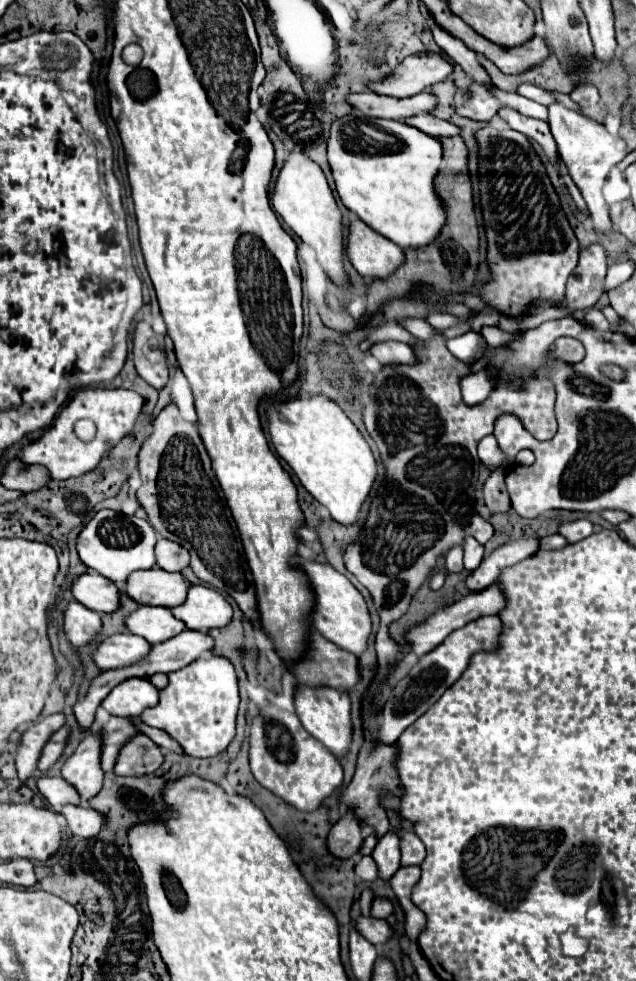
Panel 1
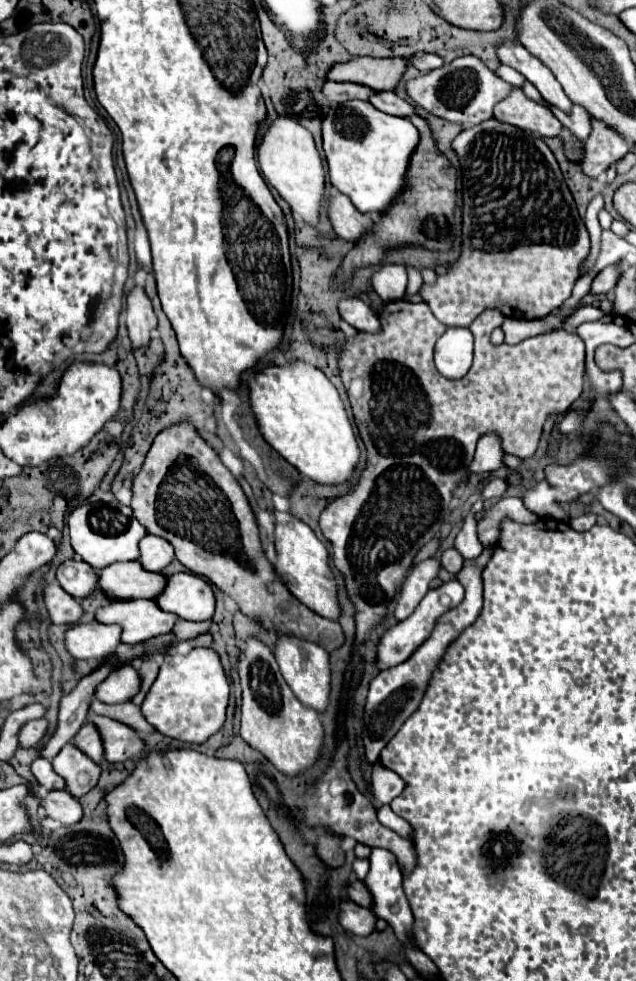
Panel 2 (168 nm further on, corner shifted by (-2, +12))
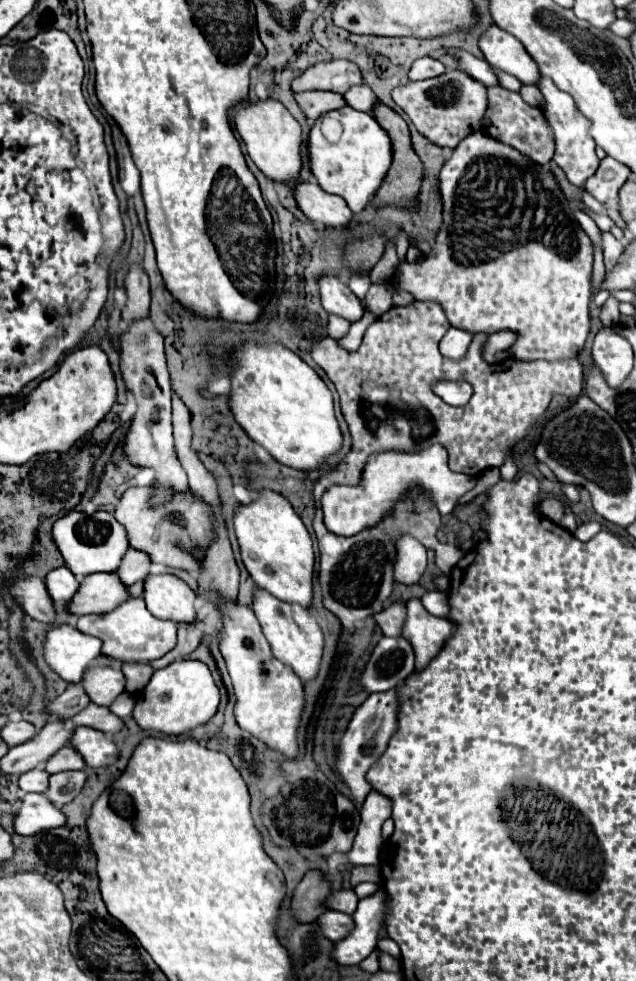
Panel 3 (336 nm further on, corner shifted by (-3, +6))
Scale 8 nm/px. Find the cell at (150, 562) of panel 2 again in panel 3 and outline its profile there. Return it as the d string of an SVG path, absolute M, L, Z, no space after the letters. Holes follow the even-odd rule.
M128 550L122 558L118 576L126 586L132 586L136 582L142 582L150 574L150 568L152 562L148 562L148 554L144 554L142 550Z

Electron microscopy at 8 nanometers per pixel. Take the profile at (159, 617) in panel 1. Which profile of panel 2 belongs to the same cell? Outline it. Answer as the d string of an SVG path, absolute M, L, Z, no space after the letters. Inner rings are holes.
M113 600L97 608L95 620L101 624L119 624L121 642L139 644L171 632L177 616L163 612L155 600Z

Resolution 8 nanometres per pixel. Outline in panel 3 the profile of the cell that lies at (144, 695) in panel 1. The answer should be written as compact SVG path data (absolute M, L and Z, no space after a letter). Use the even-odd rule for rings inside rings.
M94 668L84 674L84 688L88 690L88 696L94 704L110 706L126 686L126 678L122 670L114 668Z

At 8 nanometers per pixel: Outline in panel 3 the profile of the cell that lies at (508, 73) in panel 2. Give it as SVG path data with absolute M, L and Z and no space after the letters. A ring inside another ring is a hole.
M462 50L456 54L456 58L460 62L460 70L464 70L466 74L470 74L478 82L482 82L484 86L498 86L500 84L494 68L486 60L478 60L472 54L462 52Z

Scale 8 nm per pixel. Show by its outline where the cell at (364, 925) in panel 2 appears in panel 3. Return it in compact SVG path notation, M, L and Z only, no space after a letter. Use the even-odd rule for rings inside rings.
M328 910L318 918L318 924L322 926L324 936L328 936L332 942L340 942L340 938L346 938L352 932L352 916L336 910Z

